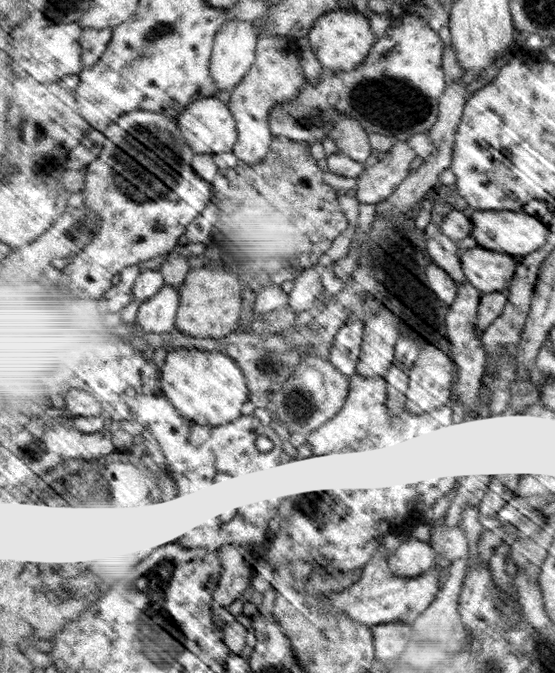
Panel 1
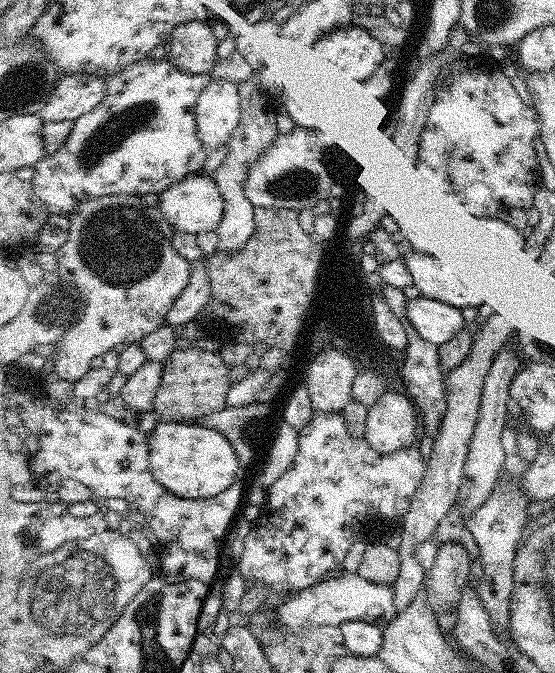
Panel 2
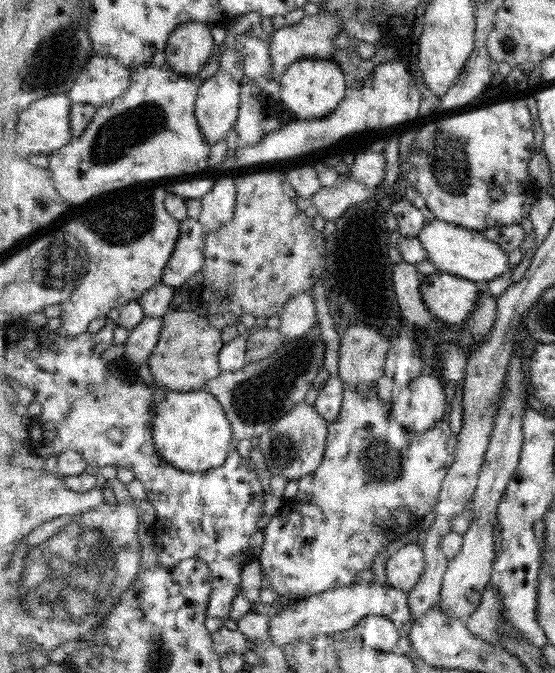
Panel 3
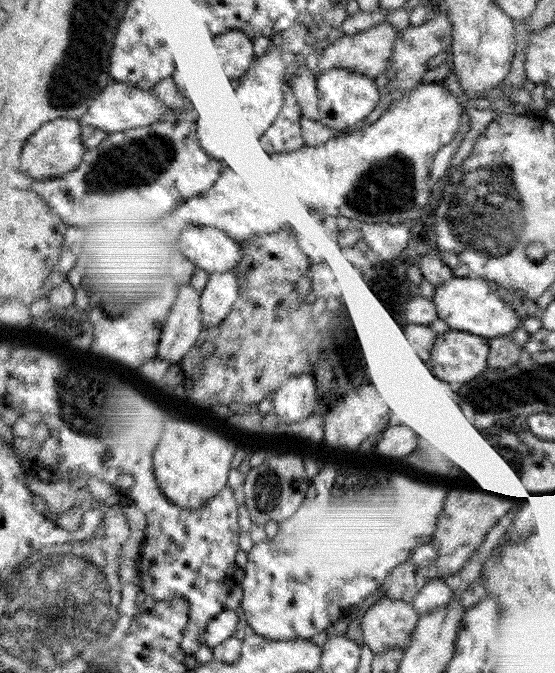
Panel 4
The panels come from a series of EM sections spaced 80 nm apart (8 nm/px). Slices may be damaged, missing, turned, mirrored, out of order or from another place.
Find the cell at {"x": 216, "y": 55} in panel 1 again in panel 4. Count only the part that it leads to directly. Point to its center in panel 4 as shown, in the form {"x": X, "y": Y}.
{"x": 254, "y": 108}

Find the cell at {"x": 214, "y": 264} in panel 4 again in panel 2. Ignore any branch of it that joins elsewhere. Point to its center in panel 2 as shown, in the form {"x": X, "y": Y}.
{"x": 196, "y": 206}

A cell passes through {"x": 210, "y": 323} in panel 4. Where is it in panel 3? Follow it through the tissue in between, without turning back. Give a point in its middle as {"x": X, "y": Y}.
{"x": 220, "y": 208}

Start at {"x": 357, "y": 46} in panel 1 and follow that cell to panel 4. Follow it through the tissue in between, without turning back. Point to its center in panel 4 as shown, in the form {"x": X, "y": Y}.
{"x": 346, "y": 97}

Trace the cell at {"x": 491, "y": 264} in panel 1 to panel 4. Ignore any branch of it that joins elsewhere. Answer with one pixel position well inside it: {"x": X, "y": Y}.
{"x": 455, "y": 356}

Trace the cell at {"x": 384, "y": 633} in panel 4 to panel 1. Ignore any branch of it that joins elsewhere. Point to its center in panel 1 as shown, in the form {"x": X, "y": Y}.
{"x": 414, "y": 558}

